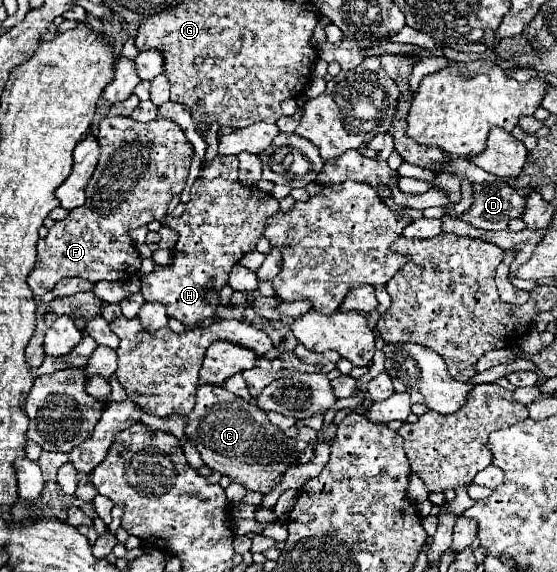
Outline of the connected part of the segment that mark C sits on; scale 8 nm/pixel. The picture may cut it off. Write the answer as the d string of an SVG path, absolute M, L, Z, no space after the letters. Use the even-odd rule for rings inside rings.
M201 384L197 388L197 404L189 414L185 434L193 438L195 448L211 470L229 474L247 490L261 494L269 492L299 456L299 452L287 444L285 432L275 428L257 404L247 404L239 396L215 384Z

